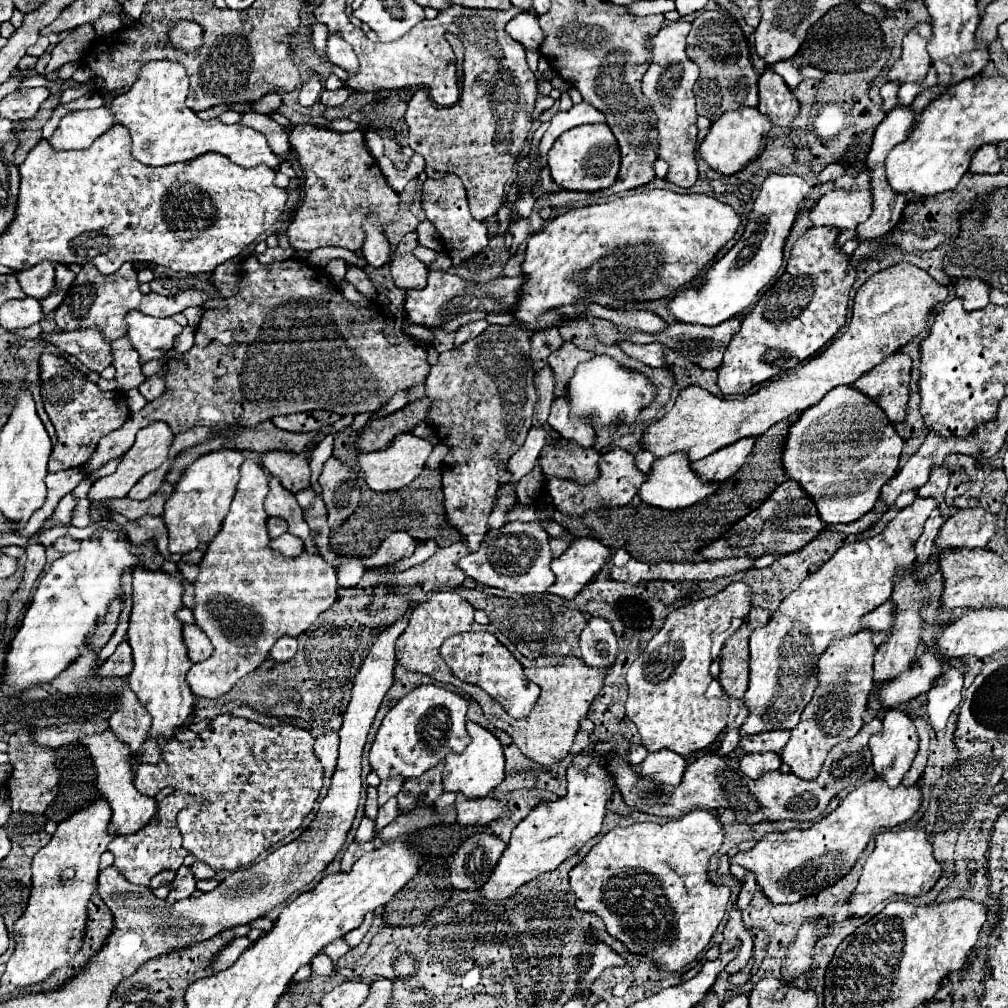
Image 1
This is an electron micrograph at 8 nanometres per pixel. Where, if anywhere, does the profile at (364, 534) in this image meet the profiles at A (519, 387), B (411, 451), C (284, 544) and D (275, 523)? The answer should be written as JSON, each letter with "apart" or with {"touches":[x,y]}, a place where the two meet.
{"A":{"touches":[448,522]},"B":{"touches":[389,491]},"C":"apart","D":"apart"}

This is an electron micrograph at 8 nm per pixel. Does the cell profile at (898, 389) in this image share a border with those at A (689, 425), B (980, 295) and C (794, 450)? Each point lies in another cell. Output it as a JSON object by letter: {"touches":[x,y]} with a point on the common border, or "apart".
{"A":{"touches":[874,366]},"B":"apart","C":{"touches":[875,402]}}

